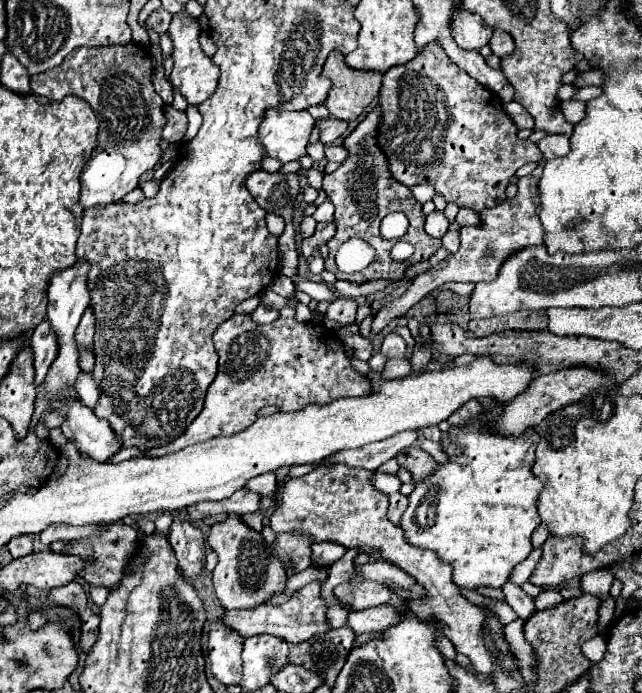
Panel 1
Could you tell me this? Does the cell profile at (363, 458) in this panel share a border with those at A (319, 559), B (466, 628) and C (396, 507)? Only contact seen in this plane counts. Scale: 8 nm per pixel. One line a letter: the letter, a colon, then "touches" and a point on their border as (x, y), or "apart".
A: apart
B: touches (354, 467)
C: apart

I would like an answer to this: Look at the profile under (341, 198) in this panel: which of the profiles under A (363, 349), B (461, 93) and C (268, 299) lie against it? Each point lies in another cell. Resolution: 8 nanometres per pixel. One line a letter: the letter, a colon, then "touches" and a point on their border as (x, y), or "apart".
A: apart
B: touches (385, 154)
C: apart

